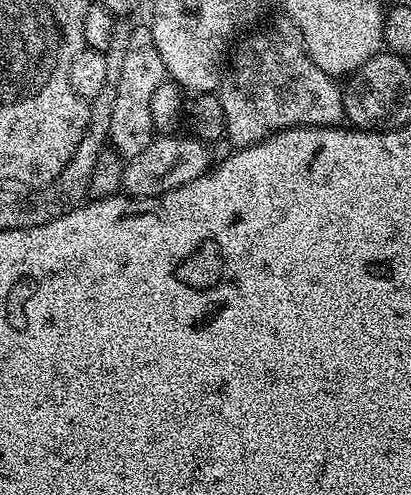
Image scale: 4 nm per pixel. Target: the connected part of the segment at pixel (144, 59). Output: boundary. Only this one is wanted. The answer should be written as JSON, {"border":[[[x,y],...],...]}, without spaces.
{"border":[[[138,24],[131,31],[131,44],[123,55],[123,71],[119,71],[119,79],[115,83],[115,111],[111,114],[109,141],[122,158],[138,157],[155,140],[151,123],[151,95],[155,95],[155,87],[162,85],[166,79],[163,59],[159,55],[159,47],[155,47],[152,28],[148,24]]]}

